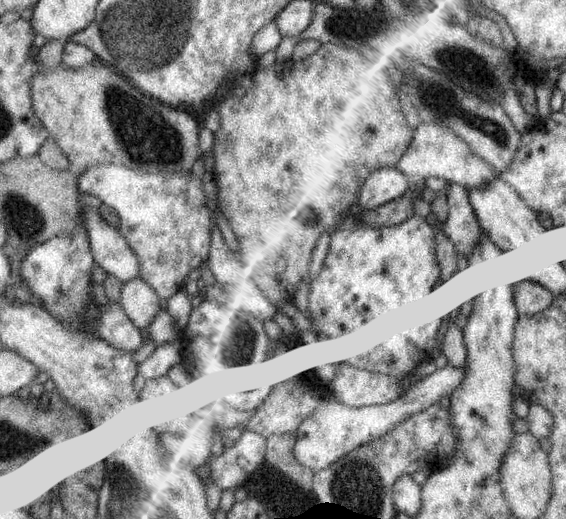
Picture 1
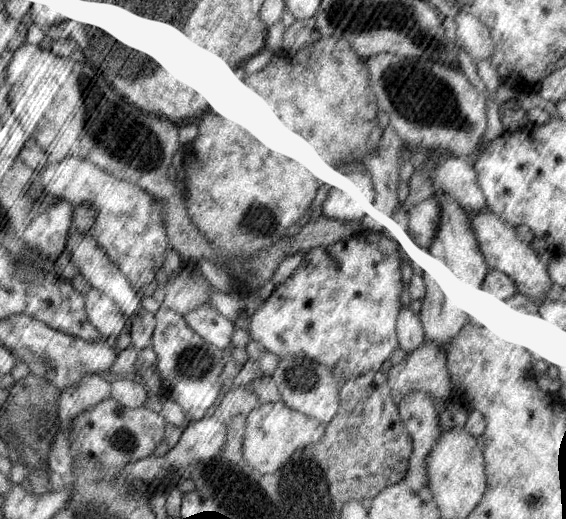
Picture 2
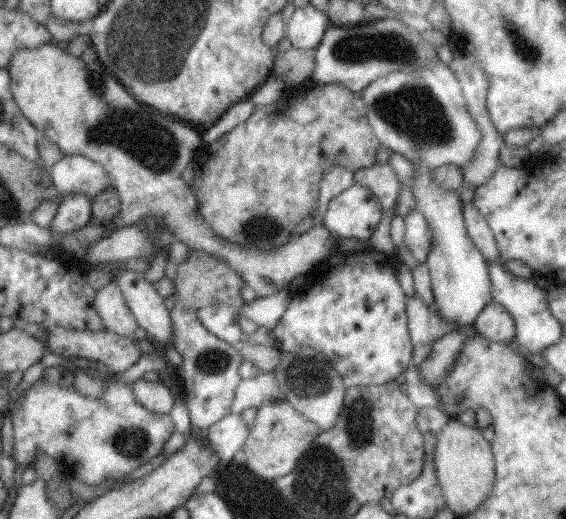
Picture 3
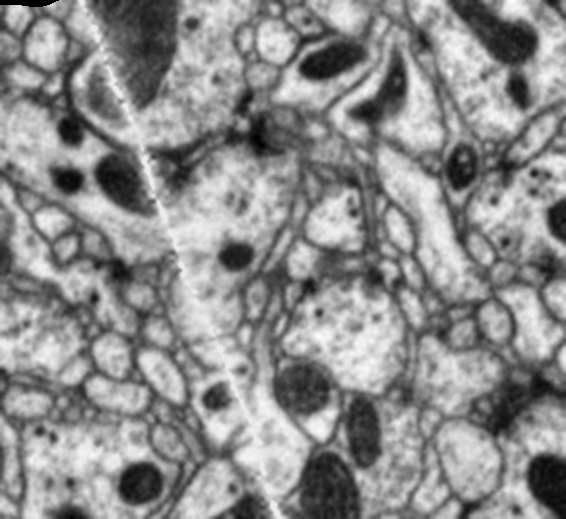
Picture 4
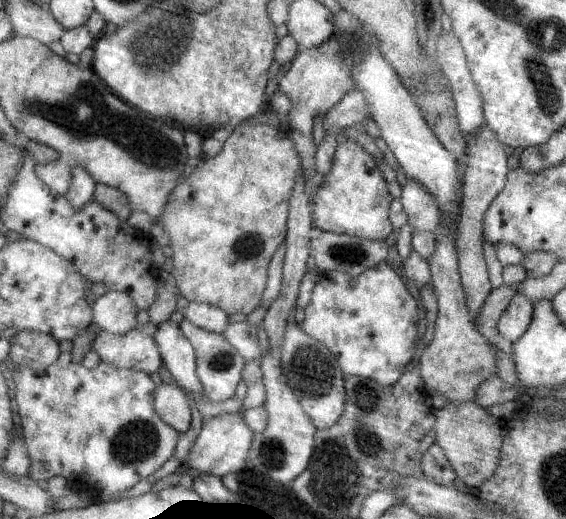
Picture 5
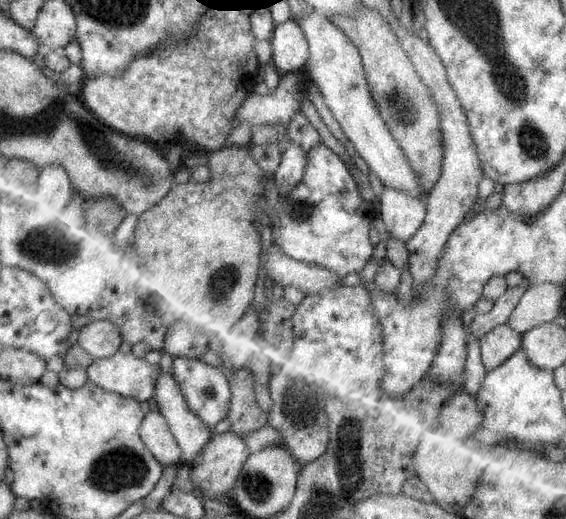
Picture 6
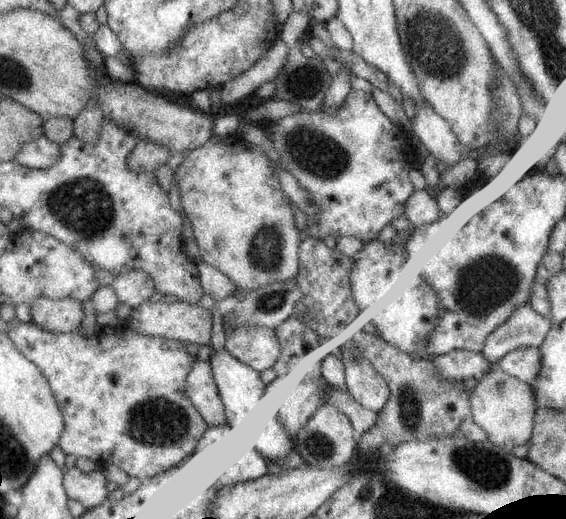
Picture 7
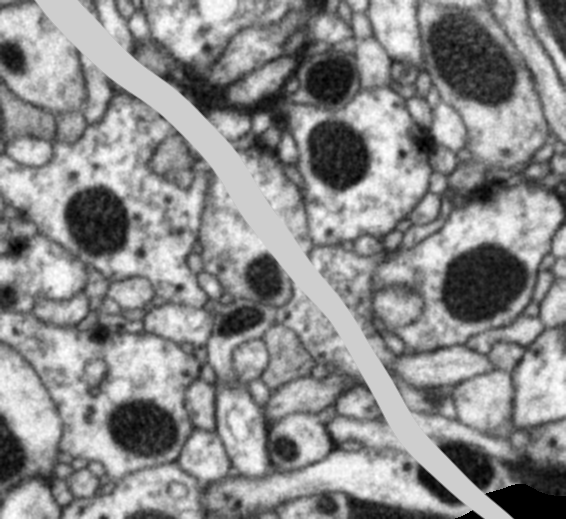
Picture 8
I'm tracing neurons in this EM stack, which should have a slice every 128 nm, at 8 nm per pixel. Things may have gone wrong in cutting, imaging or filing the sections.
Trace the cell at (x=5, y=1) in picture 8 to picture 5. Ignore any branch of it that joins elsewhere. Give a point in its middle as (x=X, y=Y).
(x=31, y=20)

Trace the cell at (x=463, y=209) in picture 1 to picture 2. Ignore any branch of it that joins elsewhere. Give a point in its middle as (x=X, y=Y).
(x=423, y=220)

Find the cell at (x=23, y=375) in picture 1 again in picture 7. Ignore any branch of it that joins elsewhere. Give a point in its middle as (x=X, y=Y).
(x=57, y=316)

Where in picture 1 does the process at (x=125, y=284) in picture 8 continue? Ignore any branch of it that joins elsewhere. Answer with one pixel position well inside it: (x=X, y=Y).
(x=141, y=303)

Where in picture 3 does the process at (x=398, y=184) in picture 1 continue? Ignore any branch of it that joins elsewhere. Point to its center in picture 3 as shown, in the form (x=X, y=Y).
(x=354, y=213)

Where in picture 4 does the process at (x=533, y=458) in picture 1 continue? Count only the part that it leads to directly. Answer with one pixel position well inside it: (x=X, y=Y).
(x=472, y=463)

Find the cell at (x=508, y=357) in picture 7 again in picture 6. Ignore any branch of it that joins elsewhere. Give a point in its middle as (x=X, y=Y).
(x=462, y=415)

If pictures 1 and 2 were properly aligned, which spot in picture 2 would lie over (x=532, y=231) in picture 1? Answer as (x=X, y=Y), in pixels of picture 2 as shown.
(x=516, y=238)

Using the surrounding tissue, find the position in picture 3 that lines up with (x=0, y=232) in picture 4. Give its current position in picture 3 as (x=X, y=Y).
(x=9, y=175)

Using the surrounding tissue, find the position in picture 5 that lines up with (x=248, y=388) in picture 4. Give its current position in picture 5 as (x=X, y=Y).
(x=265, y=366)

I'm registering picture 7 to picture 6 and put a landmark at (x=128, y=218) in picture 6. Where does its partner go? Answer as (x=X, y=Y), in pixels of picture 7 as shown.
(x=163, y=169)

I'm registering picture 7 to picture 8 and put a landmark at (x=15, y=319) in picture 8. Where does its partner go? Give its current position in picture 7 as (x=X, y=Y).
(x=17, y=320)

